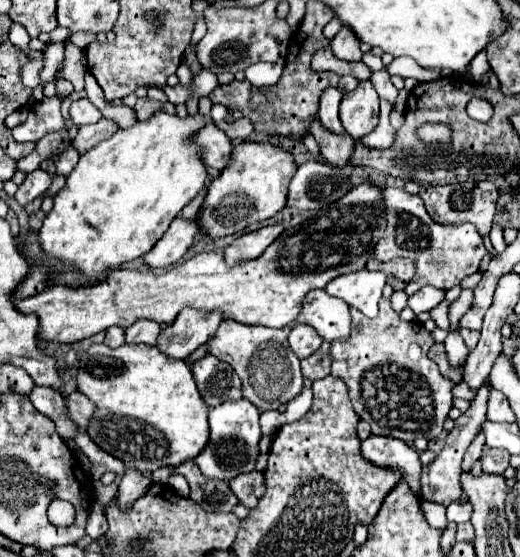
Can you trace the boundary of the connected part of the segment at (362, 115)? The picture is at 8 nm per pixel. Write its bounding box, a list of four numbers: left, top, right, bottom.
[339,82,379,140]

